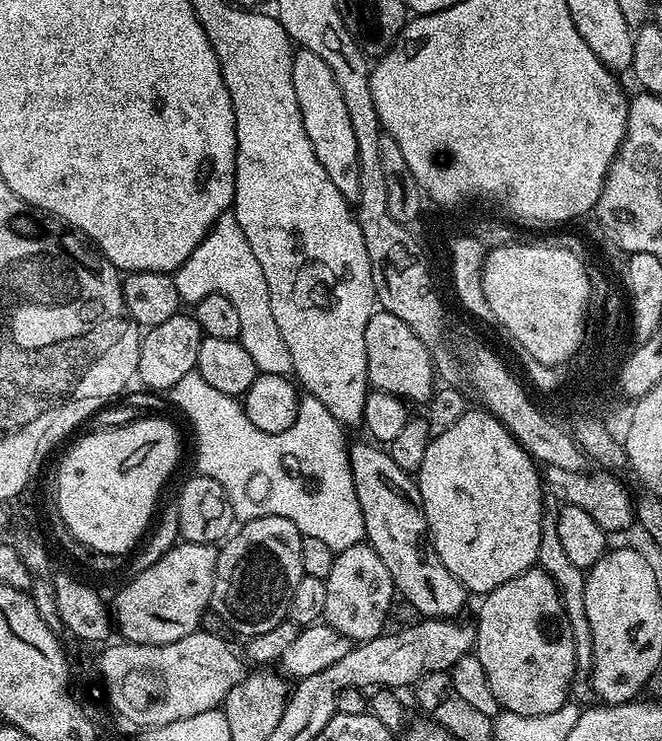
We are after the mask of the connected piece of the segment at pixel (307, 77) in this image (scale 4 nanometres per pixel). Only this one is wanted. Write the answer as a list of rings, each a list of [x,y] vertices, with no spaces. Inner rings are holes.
[[[300,48],[292,57],[294,66],[294,95],[298,97],[298,106],[302,110],[302,126],[306,126],[306,135],[310,137],[310,146],[322,162],[322,170],[330,174],[330,182],[338,186],[342,198],[349,202],[360,199],[360,175],[358,174],[358,142],[354,130],[350,127],[350,113],[338,91],[338,82],[330,74],[330,66],[318,58],[309,48]]]

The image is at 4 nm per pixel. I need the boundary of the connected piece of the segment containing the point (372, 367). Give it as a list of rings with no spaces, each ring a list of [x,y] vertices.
[[[383,310],[372,313],[370,322],[366,322],[366,366],[368,383],[377,392],[389,392],[399,396],[405,402],[421,400],[427,402],[434,391],[434,365],[428,347],[394,314]]]

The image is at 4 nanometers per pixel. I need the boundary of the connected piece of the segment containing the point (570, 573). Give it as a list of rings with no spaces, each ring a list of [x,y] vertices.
[[[553,492],[544,493],[544,517],[542,518],[542,534],[538,542],[538,558],[536,564],[544,572],[550,574],[554,586],[558,586],[558,594],[562,598],[562,606],[566,610],[566,618],[570,622],[570,634],[574,634],[574,662],[576,673],[572,676],[571,695],[593,695],[592,671],[594,670],[594,634],[590,630],[590,618],[586,618],[586,572],[574,566],[574,561],[565,553],[558,535],[558,514],[562,505]]]

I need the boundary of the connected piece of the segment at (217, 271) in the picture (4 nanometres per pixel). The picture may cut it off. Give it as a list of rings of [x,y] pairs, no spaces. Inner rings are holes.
[[[225,214],[216,220],[215,226],[208,231],[194,254],[190,254],[184,265],[176,269],[174,279],[178,294],[185,305],[195,305],[198,292],[200,296],[222,294],[230,298],[234,310],[238,310],[238,319],[242,326],[239,342],[246,346],[250,358],[254,358],[257,373],[288,376],[292,372],[290,349],[274,323],[274,314],[266,311],[270,306],[266,274],[262,274],[262,266],[258,266],[258,258],[254,258],[254,250],[250,250],[250,242],[246,242],[246,234],[242,234],[242,226],[238,226],[235,215]],[[196,284],[200,287],[197,292]],[[256,307],[260,307],[260,312],[256,312]]]

